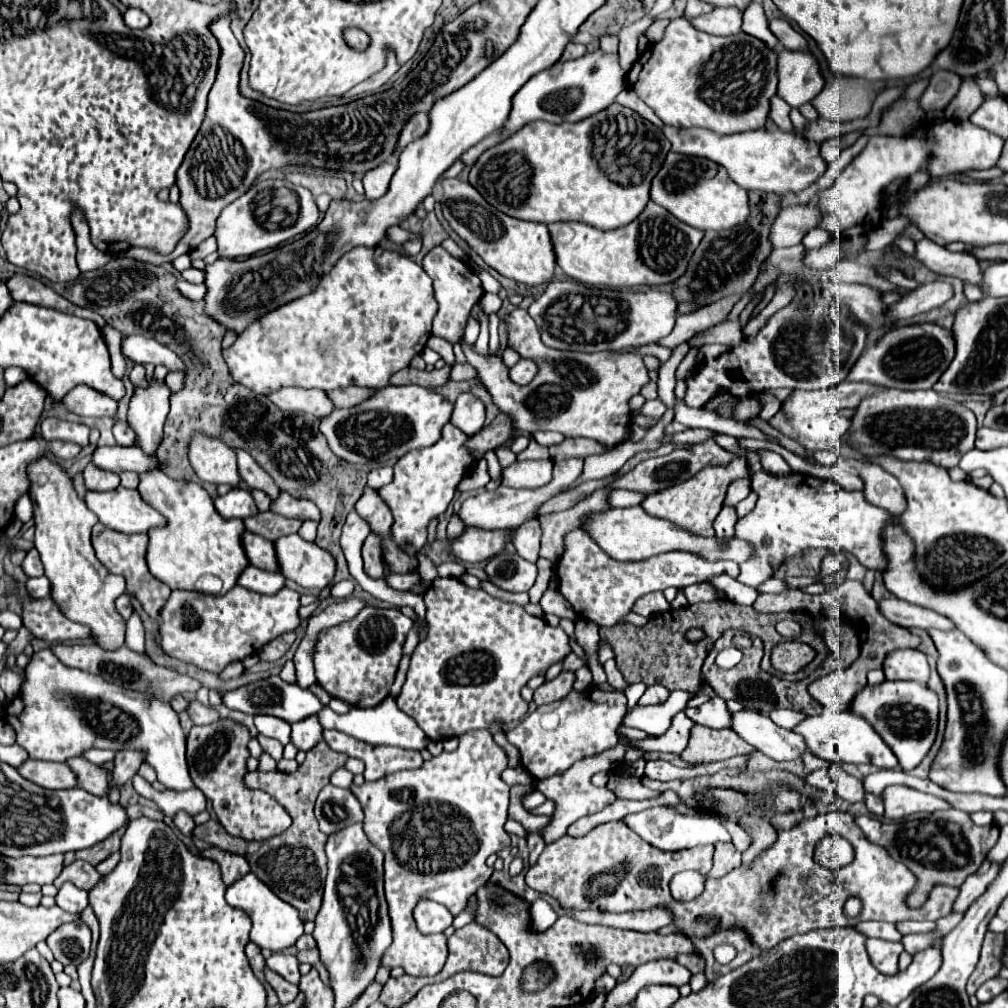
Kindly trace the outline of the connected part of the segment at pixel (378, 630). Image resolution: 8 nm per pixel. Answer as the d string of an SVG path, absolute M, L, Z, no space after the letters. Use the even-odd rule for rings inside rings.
M364 607L354 619L322 631L314 651L318 685L352 707L374 707L382 703L390 695L412 625L412 619L400 609Z

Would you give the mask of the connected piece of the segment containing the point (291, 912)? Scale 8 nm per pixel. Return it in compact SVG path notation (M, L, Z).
M248 873L246 877L238 879L234 885L226 889L226 901L232 907L238 907L246 911L246 915L252 919L252 931L250 941L254 941L260 949L270 951L282 951L298 941L298 937L304 933L304 921L298 915L298 909L284 903L280 897L276 897L254 873Z

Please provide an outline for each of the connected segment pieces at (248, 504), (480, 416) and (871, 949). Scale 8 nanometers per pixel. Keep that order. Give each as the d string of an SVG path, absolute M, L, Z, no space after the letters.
M232 489L224 497L216 497L214 505L224 519L246 519L258 513L256 503L246 489Z
M464 391L458 395L456 403L454 403L454 413L452 413L452 423L458 425L464 433L478 433L484 425L484 403L470 391Z
M868 939L866 949L870 953L870 961L874 967L884 975L896 975L898 969L898 957L904 951L902 943L890 943L882 939Z

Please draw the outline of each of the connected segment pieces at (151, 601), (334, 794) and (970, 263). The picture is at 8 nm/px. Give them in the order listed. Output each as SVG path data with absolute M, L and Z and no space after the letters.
M100 523L94 525L92 529L92 545L96 551L98 561L116 575L122 575L126 579L126 591L130 595L134 595L140 605L144 607L144 611L152 617L158 619L158 611L162 609L162 605L166 603L168 595L170 595L170 587L166 583L162 583L160 579L156 579L146 563L146 547L148 547L148 535L146 533L138 533L138 535L124 535L118 531L110 531L106 527L102 527Z
M326 785L318 793L314 813L320 823L320 831L326 835L364 819L362 807L354 793L350 789L340 789L334 785Z
M924 237L922 241L916 243L914 261L928 267L934 273L954 275L958 279L966 279L966 281L972 281L972 283L980 285L982 269L978 267L978 259L968 251L950 253L944 247L940 247L934 241L928 241Z

